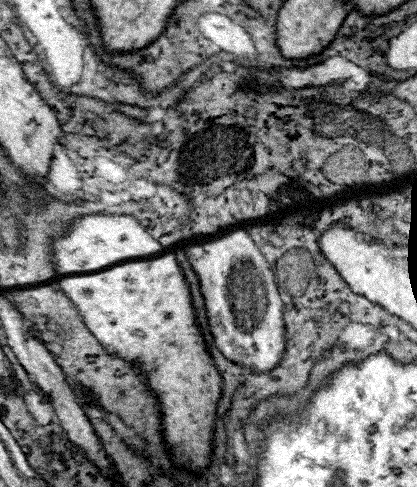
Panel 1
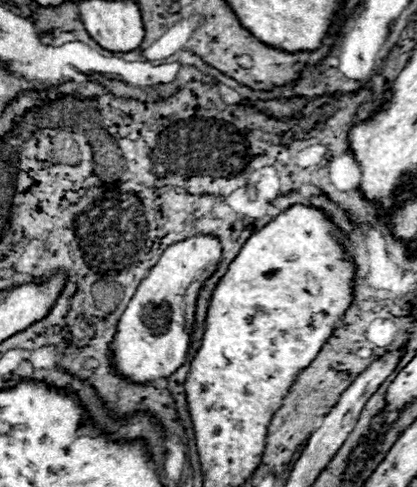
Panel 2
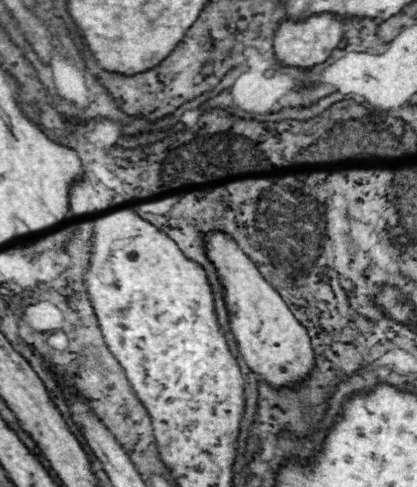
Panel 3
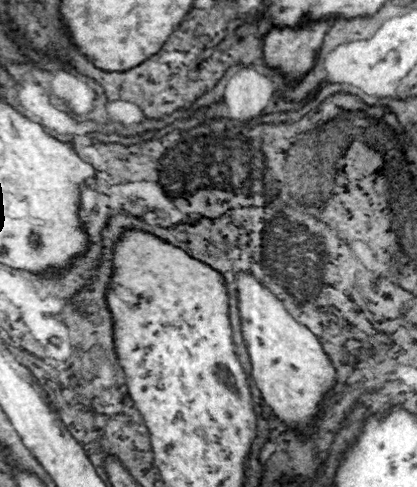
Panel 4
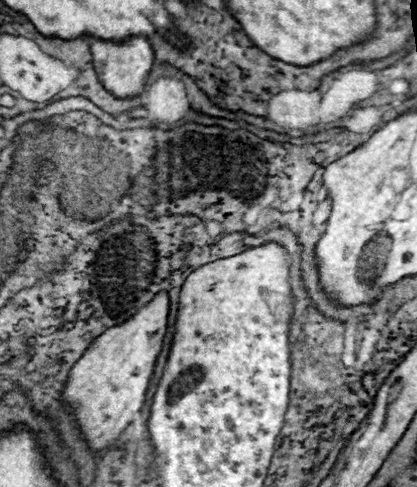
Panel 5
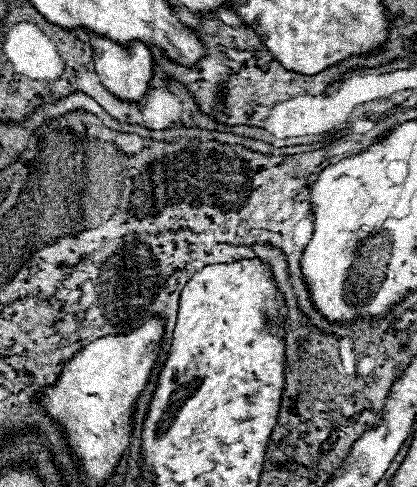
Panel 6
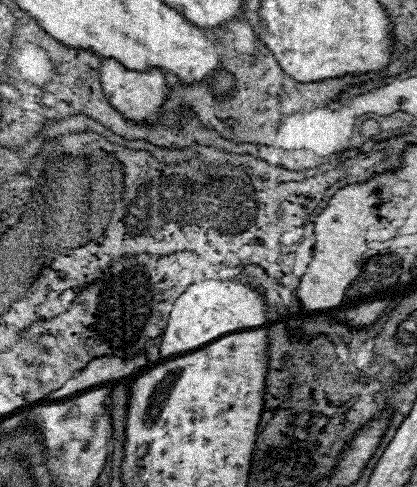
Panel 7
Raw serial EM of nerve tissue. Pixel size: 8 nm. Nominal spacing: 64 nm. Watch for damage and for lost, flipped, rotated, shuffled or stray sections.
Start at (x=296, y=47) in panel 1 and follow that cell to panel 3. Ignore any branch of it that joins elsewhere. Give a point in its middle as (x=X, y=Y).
(x=303, y=45)

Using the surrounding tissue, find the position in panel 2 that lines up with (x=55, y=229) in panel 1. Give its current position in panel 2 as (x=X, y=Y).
(x=363, y=221)

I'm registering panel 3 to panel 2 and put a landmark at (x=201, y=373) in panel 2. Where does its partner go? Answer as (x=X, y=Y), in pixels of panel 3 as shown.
(x=216, y=361)

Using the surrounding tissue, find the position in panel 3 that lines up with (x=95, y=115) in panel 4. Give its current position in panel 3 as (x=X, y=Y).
(x=95, y=124)

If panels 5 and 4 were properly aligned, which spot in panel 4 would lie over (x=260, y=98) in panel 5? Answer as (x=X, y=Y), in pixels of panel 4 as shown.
(x=154, y=106)

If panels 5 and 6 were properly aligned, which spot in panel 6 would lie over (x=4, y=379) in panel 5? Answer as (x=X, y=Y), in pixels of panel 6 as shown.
(x=4, y=378)

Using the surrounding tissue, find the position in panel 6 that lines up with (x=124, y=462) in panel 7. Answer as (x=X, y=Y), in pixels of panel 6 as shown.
(x=129, y=482)

